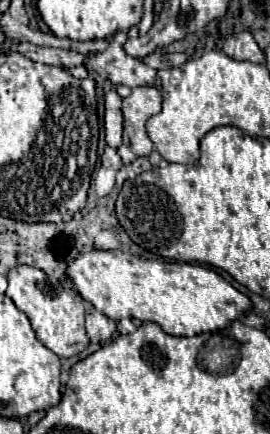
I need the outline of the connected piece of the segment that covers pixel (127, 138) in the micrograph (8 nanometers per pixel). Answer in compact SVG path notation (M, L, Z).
M153 86L133 88L131 96L123 98L123 144L127 144L137 156L149 156L153 146L145 130L145 122L161 112L161 92Z

